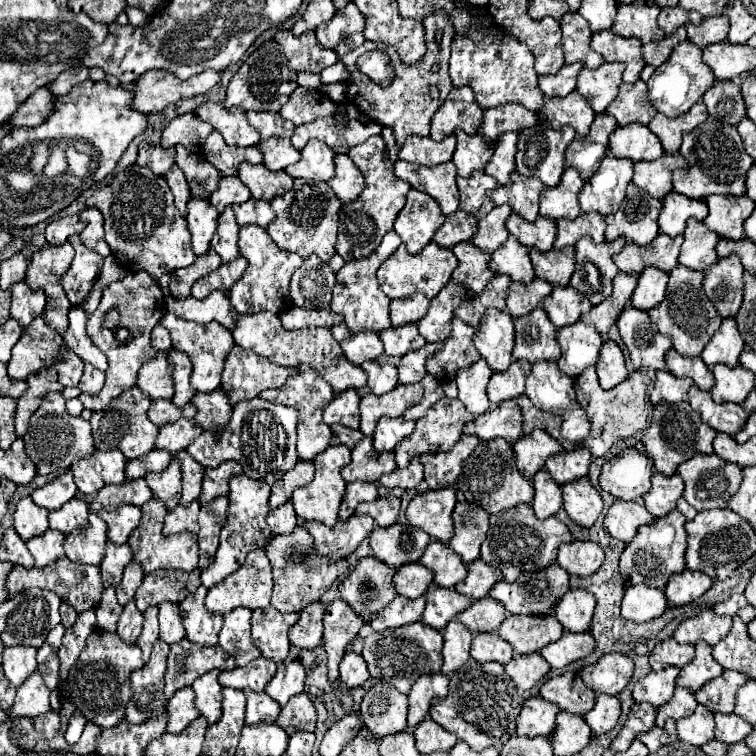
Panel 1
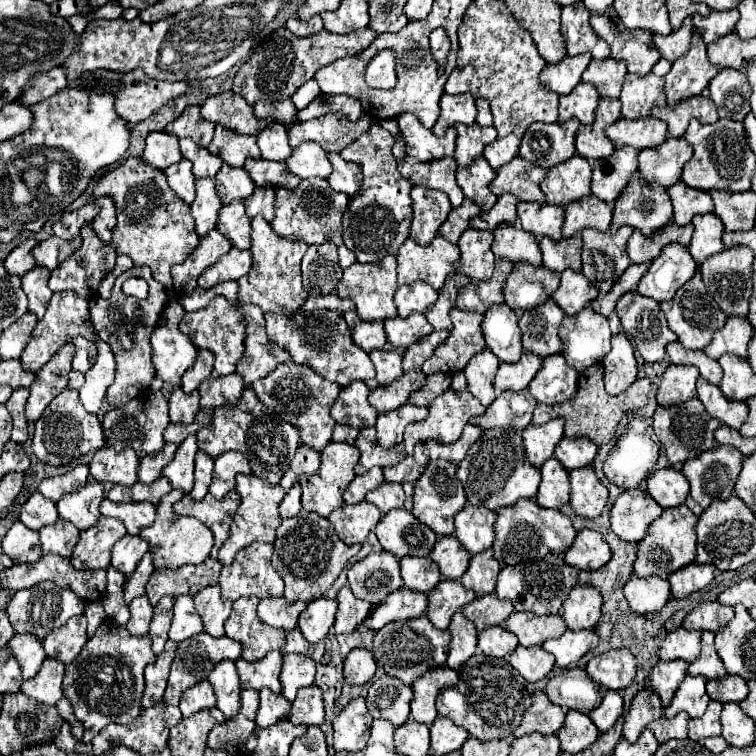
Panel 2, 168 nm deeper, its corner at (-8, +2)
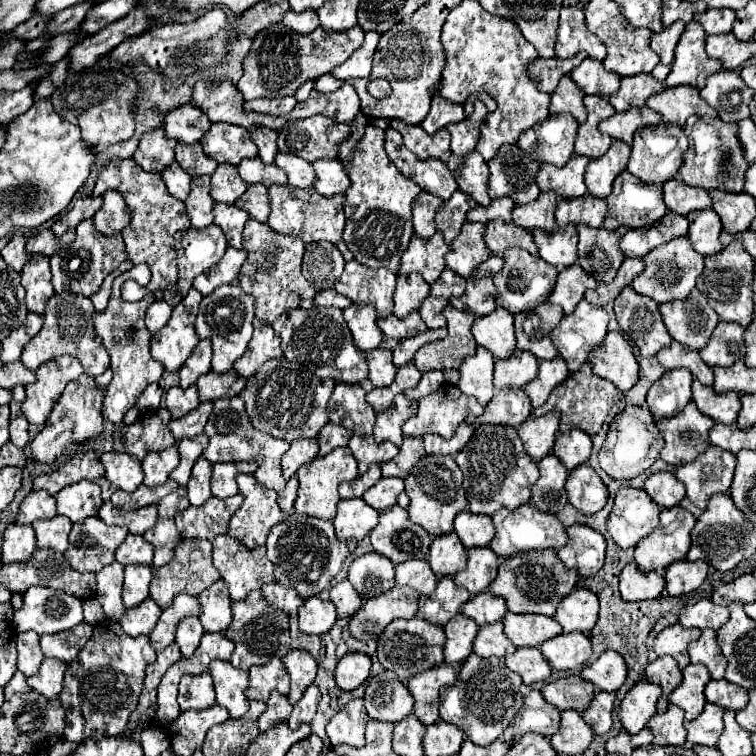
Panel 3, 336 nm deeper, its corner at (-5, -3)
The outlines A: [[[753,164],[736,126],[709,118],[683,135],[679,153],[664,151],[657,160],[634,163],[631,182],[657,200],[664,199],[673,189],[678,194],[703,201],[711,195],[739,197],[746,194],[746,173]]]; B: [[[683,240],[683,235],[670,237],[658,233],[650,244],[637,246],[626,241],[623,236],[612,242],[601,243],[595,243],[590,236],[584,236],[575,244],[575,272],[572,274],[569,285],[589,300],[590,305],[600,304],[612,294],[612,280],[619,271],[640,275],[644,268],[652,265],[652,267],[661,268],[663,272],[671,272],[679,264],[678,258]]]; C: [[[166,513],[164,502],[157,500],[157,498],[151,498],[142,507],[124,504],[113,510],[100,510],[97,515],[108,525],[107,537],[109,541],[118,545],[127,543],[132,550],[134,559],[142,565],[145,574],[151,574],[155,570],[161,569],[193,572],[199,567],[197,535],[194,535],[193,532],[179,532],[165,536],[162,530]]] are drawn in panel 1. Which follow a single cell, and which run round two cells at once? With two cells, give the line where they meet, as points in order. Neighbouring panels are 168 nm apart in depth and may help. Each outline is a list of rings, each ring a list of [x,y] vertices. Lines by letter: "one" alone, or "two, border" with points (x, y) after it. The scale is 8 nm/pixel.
A: two, border (679, 152), (686, 163), (672, 174), (673, 188)
B: two, border (627, 241), (612, 257), (615, 266), (619, 270)
C: two, border (141, 507), (140, 521), (129, 534), (127, 542)

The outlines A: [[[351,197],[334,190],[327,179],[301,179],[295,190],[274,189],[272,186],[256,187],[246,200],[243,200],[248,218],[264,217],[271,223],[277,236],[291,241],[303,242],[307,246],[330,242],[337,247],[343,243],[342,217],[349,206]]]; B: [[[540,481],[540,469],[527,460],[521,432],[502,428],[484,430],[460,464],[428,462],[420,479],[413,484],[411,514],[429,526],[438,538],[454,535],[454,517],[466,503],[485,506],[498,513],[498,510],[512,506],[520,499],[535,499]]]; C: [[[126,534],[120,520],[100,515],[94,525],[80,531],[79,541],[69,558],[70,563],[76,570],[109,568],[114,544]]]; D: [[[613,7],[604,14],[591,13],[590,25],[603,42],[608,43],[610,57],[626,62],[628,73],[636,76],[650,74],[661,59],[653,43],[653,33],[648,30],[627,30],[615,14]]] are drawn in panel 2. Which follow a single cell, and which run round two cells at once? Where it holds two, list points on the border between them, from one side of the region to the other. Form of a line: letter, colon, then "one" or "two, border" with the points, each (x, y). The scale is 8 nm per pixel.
A: two, border (275, 189), (274, 214), (271, 223)
B: two, border (457, 465), (455, 476), (463, 487), (467, 502)
C: one
D: one

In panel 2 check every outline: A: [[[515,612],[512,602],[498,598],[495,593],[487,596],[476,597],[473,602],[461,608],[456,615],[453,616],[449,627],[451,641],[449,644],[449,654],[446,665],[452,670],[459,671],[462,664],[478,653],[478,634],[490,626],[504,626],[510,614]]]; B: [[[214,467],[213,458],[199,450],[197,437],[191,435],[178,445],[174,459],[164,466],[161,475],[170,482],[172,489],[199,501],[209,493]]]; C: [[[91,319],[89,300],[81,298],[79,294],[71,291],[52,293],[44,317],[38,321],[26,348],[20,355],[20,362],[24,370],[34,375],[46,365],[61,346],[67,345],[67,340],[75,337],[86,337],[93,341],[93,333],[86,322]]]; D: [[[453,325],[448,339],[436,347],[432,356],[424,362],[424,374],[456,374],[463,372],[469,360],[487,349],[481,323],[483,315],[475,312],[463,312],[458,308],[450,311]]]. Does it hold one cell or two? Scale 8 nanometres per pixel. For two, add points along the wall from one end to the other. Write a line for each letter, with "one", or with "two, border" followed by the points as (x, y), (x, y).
A: two, border (461, 611), (475, 626), (478, 633)
B: two, border (198, 450), (194, 454), (194, 478), (189, 494)
C: one
D: one

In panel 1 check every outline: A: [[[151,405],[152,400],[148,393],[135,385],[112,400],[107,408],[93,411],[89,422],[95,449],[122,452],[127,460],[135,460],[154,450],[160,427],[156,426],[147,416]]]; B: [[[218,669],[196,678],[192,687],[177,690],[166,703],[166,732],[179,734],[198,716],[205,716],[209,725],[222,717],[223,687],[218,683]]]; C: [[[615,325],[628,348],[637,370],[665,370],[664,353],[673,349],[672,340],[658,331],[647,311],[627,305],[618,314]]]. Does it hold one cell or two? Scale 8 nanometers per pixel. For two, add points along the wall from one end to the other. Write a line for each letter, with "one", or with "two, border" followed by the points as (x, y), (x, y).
A: one
B: two, border (192, 687), (195, 695), (195, 708), (201, 715)
C: one

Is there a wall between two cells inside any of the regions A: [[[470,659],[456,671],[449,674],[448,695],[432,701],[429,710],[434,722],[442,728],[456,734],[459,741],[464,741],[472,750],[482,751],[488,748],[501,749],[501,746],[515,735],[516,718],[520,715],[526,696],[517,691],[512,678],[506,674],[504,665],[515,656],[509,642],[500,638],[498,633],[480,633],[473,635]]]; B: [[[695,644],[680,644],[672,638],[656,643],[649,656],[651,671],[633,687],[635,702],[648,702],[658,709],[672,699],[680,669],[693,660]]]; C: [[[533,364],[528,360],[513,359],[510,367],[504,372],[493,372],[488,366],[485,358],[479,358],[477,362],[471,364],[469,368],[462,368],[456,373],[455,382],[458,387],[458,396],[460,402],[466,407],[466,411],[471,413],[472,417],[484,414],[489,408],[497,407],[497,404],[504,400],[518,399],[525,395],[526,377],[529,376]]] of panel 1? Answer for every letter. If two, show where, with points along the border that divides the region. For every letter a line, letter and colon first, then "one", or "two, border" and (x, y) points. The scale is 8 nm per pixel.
A: two, border (470, 657), (480, 663), (498, 661), (503, 665)
B: two, border (679, 669), (675, 665), (669, 665), (662, 669), (651, 670)
C: two, border (493, 372), (486, 386), (486, 395), (491, 407)

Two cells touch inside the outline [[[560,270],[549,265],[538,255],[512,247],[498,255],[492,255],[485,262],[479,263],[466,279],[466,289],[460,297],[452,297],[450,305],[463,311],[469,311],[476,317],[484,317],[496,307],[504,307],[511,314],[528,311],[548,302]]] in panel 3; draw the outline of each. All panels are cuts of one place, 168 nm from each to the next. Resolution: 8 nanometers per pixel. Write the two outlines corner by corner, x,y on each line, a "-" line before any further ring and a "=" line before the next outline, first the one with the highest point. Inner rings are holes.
517,247
503,251
500,253
500,258
502,258
502,269
495,273
493,279
497,289
497,306
504,307
511,314
516,314
548,302
560,270
546,263
538,255
530,254
529,251
=
492,255
485,262
479,263
472,271
472,275
466,279
466,289
460,297
452,297
450,299
450,305
463,311
469,311
476,317
484,317
491,311
494,311
497,306
495,284
493,282
495,273
502,269
502,258
498,255

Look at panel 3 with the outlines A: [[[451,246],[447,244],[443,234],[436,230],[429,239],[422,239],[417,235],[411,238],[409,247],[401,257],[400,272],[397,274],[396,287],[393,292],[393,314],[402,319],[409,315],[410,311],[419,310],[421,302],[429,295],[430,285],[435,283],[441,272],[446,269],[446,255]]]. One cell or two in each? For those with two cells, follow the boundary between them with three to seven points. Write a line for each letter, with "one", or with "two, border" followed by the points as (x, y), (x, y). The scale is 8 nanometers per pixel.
A: two, border (400, 272), (407, 274), (416, 271), (429, 286)

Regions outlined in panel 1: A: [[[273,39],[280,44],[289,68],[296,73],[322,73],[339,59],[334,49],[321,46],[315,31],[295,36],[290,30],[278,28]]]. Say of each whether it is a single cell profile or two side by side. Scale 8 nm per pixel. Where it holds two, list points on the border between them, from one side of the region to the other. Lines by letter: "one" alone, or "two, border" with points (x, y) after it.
A: one

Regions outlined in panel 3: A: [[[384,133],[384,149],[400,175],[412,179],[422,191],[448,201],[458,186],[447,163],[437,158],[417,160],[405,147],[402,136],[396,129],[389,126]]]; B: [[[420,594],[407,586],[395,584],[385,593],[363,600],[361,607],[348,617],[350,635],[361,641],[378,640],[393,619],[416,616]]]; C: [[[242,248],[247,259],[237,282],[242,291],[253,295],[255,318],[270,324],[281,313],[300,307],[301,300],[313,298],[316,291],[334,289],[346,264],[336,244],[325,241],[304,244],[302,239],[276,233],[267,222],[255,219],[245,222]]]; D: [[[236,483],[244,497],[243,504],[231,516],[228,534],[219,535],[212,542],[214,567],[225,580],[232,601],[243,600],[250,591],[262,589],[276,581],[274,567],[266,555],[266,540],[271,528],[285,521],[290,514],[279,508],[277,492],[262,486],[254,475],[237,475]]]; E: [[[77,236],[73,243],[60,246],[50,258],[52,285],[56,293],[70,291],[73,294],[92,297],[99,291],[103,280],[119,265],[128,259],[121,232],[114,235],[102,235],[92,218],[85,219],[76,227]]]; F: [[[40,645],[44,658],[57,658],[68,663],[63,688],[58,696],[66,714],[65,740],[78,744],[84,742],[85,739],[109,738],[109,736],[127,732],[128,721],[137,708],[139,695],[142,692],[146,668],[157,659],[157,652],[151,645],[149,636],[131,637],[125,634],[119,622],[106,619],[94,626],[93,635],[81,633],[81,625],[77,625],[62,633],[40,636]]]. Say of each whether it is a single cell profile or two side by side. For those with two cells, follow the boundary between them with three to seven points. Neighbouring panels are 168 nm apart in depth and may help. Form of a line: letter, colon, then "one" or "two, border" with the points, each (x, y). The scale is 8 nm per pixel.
A: one
B: one
C: two, border (304, 244), (301, 258), (301, 274), (316, 290)
D: two, border (227, 534), (237, 538), (249, 548), (260, 544), (265, 545)
E: one
F: two, border (91, 635), (78, 651), (76, 657), (68, 664)

